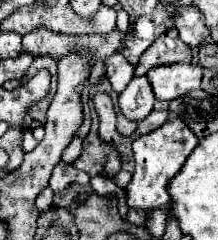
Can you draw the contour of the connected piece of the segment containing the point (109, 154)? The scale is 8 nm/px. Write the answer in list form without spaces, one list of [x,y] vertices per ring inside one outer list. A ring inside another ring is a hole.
[[[91,112],[93,114],[93,126],[91,126],[91,132],[87,134],[87,138],[83,140],[83,152],[79,156],[79,160],[73,162],[75,168],[87,172],[89,176],[109,176],[113,178],[119,168],[121,168],[121,158],[119,158],[119,152],[107,142],[101,140],[99,136],[99,118],[97,118],[97,112]]]

